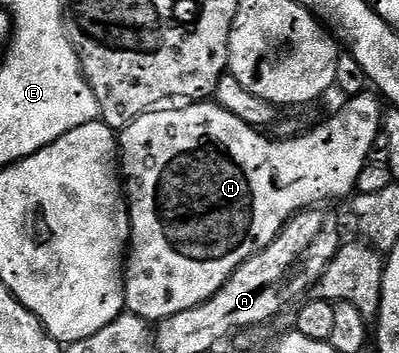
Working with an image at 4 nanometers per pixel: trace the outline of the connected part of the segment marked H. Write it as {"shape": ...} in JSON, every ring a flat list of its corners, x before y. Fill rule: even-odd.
{"shape":[[373,95,350,98,346,107,306,135,277,139,268,139,268,134,247,125,215,101,154,109,120,128,119,174,129,205,125,311,146,321,160,321,203,305,227,285,239,265,267,249,300,211,325,205,328,199,352,196,359,173,369,162,375,137,383,131,382,100]]}

